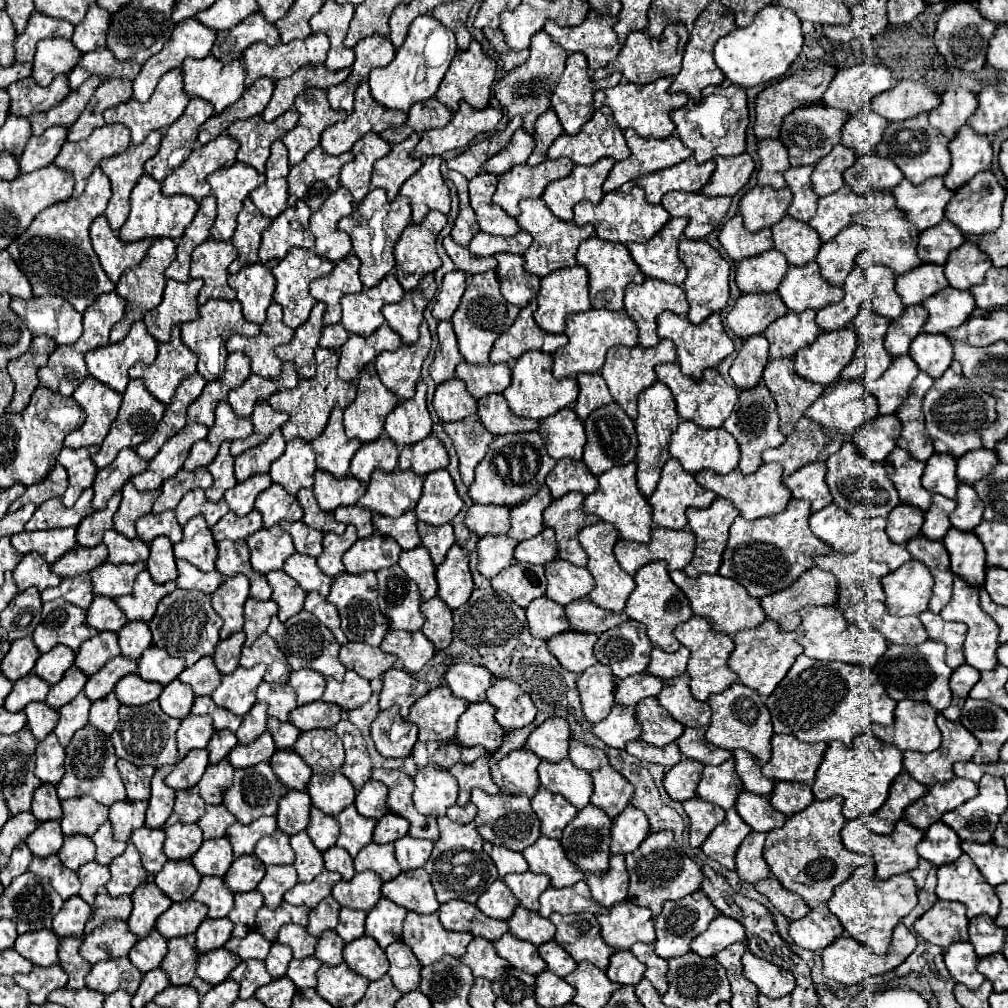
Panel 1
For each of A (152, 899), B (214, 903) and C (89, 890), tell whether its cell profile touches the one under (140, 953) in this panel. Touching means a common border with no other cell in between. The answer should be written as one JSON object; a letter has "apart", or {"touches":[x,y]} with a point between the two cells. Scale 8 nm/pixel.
{"A":{"touches":[148,933]},"B":"apart","C":"apart"}

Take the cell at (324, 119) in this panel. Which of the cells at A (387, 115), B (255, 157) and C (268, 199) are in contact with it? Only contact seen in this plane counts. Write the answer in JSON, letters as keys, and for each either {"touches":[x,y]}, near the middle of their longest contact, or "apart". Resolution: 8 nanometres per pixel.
{"A":{"touches":[330,125]},"B":{"touches":[295,124]},"C":{"touches":[286,151]}}

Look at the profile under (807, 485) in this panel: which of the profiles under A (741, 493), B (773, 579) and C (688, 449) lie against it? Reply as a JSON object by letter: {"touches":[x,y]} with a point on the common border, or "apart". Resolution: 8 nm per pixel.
{"A":{"touches":[787,487]},"B":{"touches":[804,500]},"C":"apart"}

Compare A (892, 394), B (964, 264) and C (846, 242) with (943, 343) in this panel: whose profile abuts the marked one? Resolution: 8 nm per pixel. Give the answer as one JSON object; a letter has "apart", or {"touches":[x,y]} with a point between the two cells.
{"A":{"touches":[914,361]},"B":"apart","C":"apart"}

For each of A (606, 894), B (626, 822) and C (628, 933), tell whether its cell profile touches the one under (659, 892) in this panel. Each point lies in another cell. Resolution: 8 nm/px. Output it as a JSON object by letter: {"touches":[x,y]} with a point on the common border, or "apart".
{"A":{"touches":[628,876]},"B":{"touches":[639,844]},"C":{"touches":[642,906]}}

